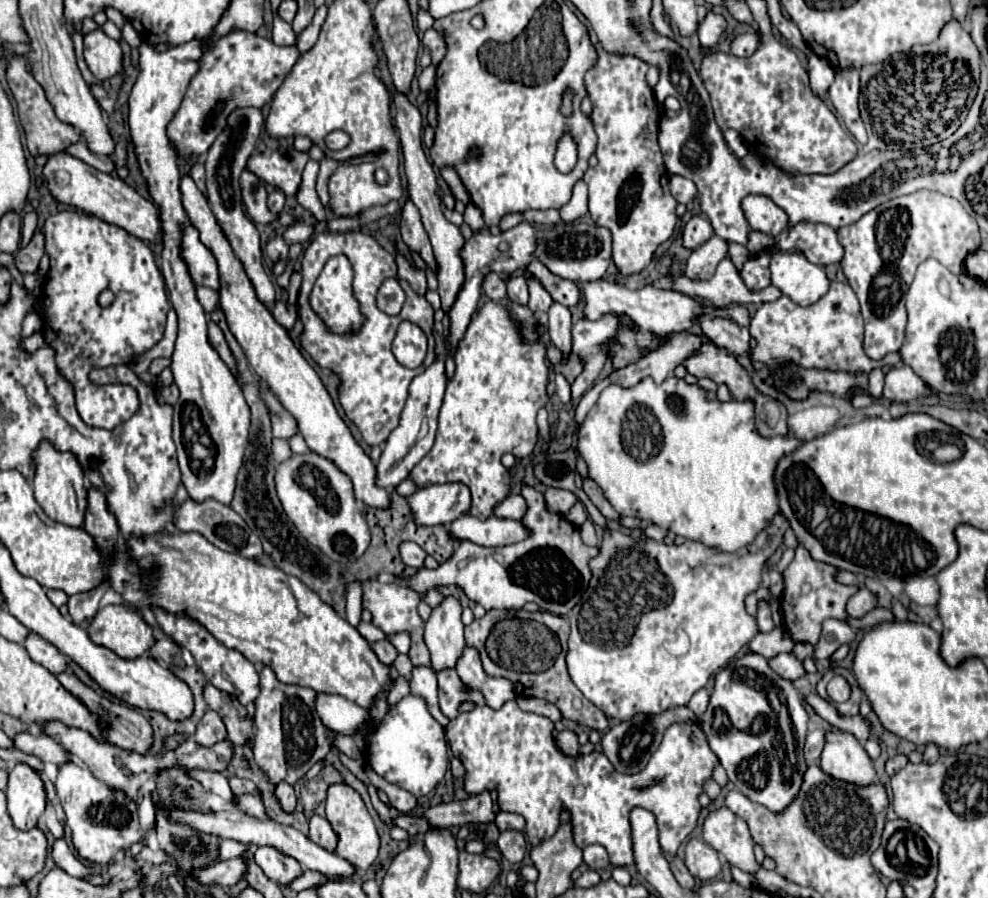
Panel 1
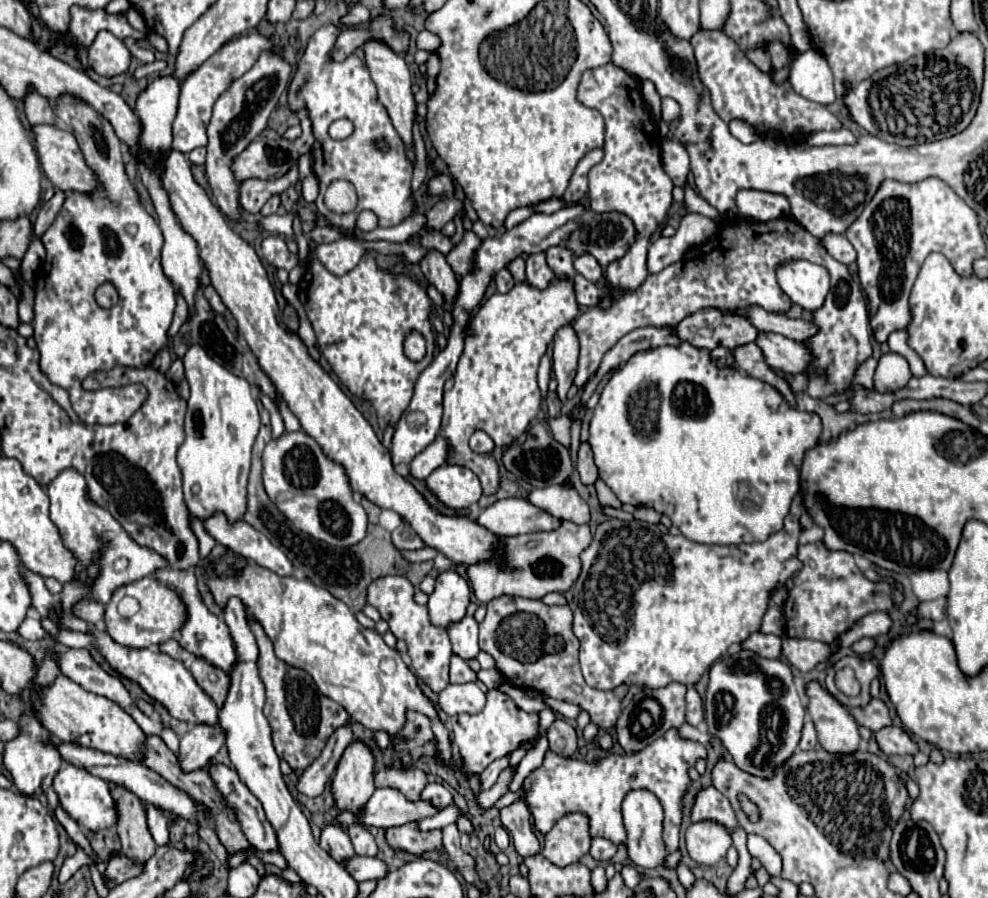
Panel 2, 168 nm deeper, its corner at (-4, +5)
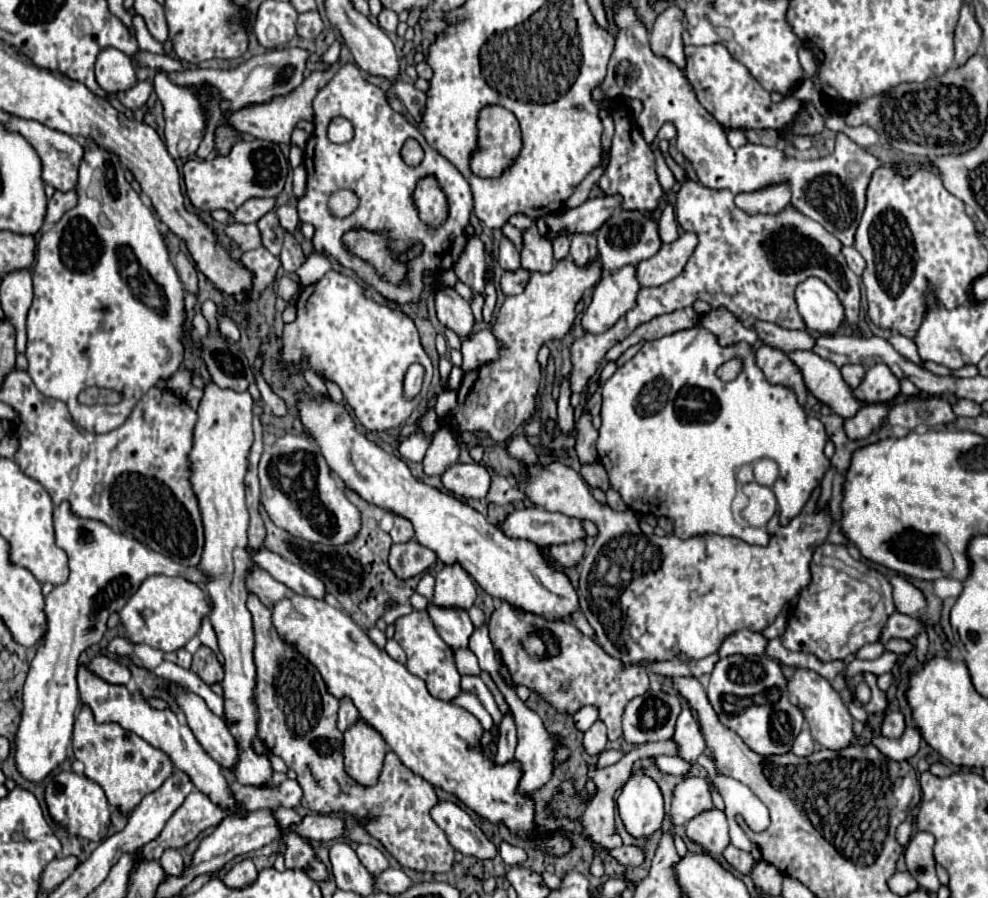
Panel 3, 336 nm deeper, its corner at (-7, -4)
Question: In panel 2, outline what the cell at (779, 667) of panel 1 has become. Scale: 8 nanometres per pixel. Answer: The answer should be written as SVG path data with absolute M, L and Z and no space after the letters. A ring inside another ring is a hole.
M753 632L741 642L741 648L757 652L763 658L781 658L781 638L775 634Z

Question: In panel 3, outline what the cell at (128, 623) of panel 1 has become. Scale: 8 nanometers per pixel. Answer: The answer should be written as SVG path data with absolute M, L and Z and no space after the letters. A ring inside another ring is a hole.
M152 575L148 577L140 589L128 599L128 603L118 611L124 635L138 645L150 645L160 651L178 651L182 649L200 629L202 617L210 613L208 599L204 591L186 581L184 577L166 577L166 575ZM142 609L150 609L150 619L142 615Z

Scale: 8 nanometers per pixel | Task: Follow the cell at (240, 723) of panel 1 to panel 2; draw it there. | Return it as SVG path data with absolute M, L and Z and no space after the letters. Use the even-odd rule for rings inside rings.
M195 658L191 664L191 674L197 680L197 684L215 700L215 704L221 708L225 702L225 692L229 692L229 674L203 658Z

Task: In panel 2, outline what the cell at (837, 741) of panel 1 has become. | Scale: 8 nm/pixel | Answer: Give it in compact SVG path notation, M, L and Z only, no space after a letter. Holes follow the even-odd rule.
M817 680L805 686L805 694L809 696L807 710L815 722L819 744L827 752L855 752L861 736L851 712L839 704L839 700L829 694Z

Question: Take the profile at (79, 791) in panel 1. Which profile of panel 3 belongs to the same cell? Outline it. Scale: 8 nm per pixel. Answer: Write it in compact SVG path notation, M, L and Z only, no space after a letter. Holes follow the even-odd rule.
M74 771L54 773L46 781L46 805L48 805L50 817L56 823L64 825L70 833L80 835L88 841L96 841L96 843L100 841L100 837L102 839L106 837L108 825L110 825L110 805L100 785L96 785L88 777L76 775Z

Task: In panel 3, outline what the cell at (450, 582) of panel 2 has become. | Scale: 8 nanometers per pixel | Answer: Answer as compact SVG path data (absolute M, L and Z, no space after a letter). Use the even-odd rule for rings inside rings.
M446 565L436 575L436 593L432 605L470 609L476 601L476 587L472 577L460 565Z

